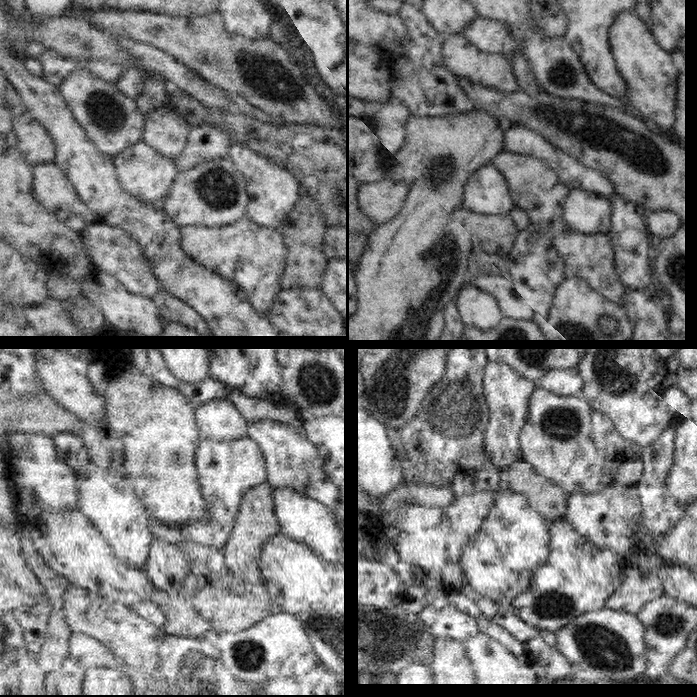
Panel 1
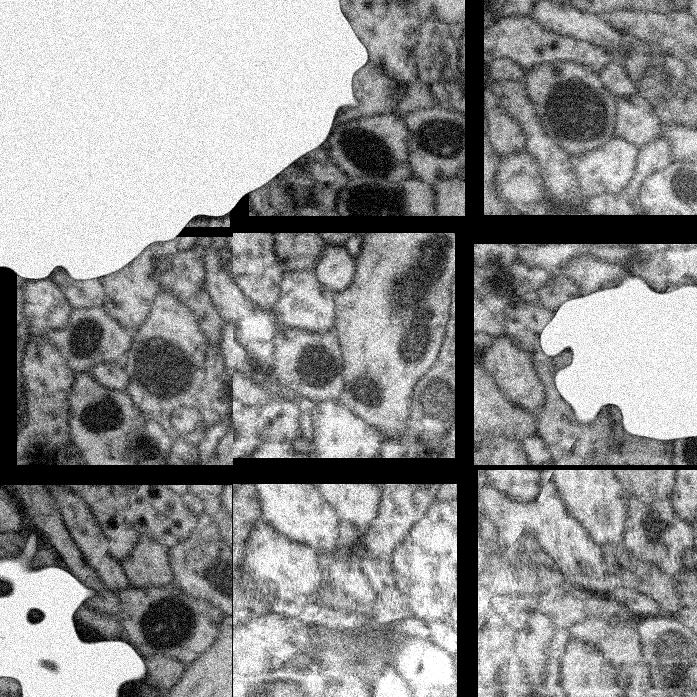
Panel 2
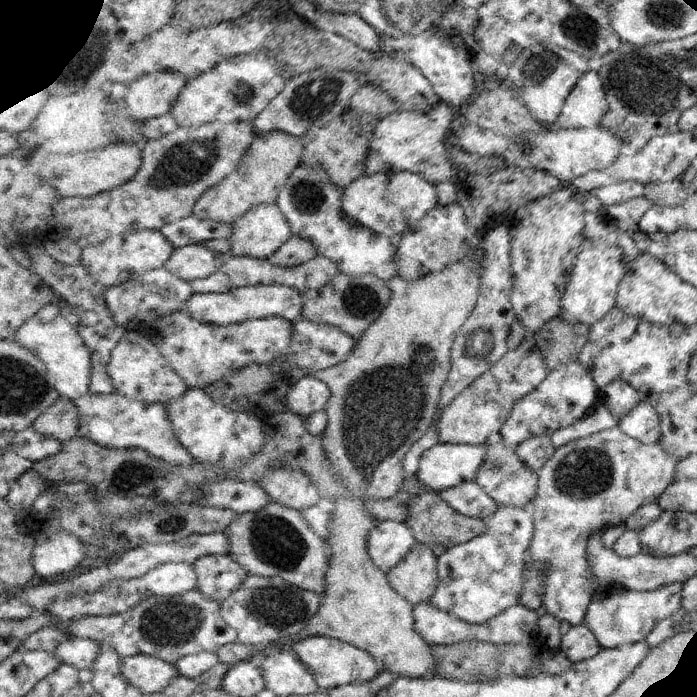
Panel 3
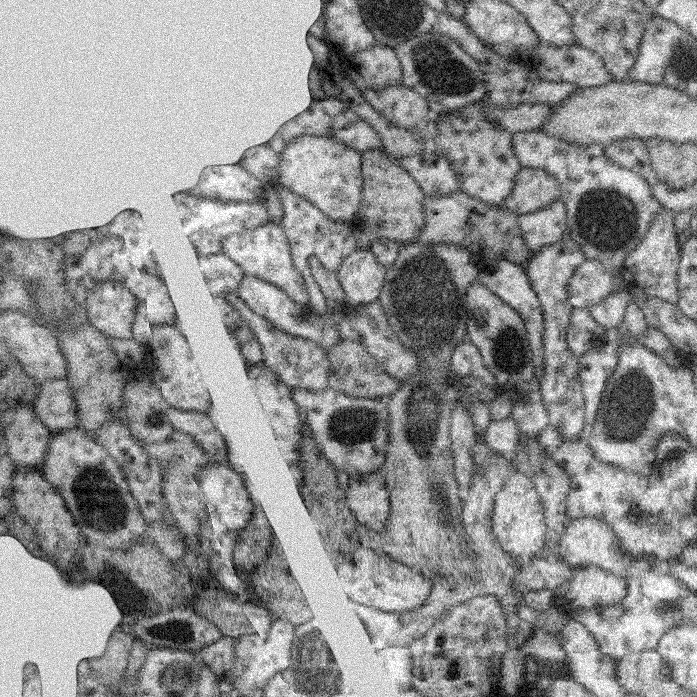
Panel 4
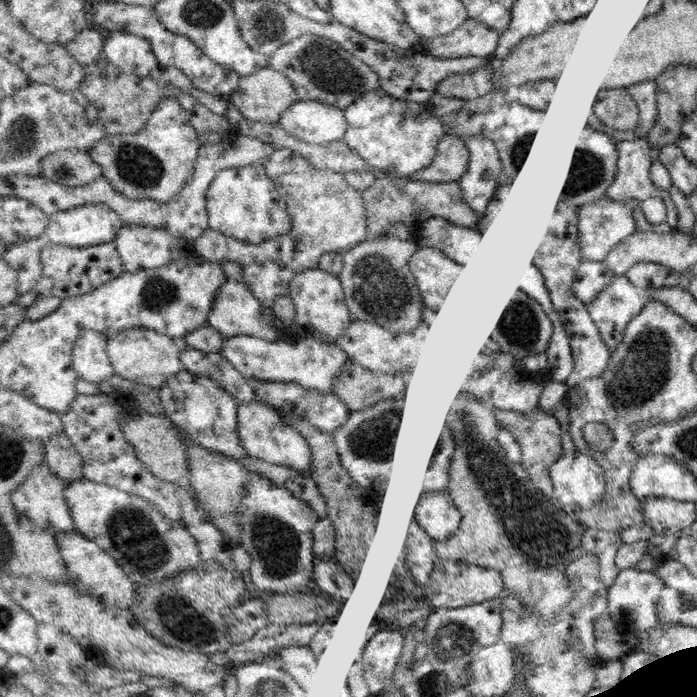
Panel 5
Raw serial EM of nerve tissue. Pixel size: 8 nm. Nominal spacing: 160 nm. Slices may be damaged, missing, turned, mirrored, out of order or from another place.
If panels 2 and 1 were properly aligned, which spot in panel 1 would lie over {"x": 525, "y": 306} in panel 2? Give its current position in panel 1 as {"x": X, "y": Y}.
{"x": 65, "y": 284}

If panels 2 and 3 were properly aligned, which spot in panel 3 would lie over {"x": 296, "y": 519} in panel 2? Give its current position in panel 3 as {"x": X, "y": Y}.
{"x": 403, "y": 187}

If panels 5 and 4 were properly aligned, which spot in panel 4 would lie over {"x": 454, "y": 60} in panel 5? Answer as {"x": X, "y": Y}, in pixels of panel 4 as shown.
{"x": 563, "y": 85}

